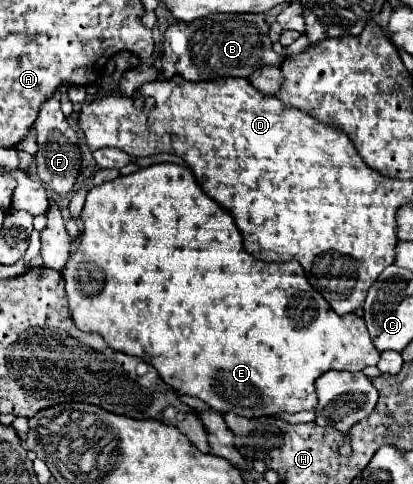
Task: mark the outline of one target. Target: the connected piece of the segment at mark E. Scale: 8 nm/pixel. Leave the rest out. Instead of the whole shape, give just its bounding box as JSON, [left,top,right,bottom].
[62,164,380,418]

